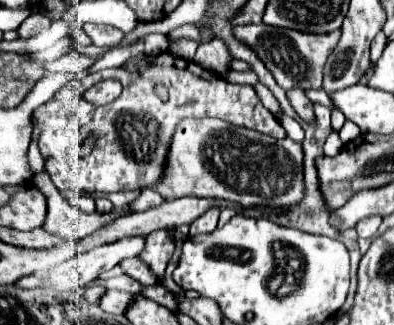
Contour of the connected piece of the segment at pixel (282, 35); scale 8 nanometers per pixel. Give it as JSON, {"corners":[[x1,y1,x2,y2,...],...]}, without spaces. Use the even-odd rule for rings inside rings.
{"corners":[[246,24,246,26,234,26,232,34,238,42,246,44,272,72,274,80,280,88,292,88,298,84,300,88,320,88,322,82,322,64,326,64,330,52,334,50,334,44,338,42,340,30,332,32,330,36,314,36,306,32,294,32,286,28,274,28,266,24]]}

